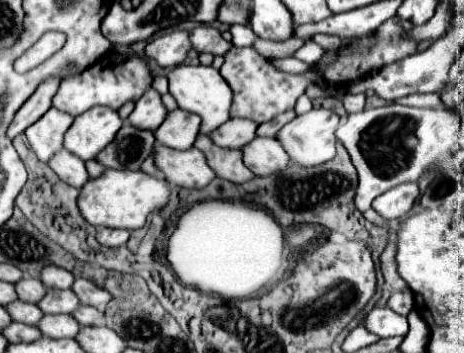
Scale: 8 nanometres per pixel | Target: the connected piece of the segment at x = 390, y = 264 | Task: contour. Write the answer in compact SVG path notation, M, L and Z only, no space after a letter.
M390 239L388 247L384 249L384 253L380 255L380 265L382 265L382 275L384 275L384 281L386 285L390 285L394 291L410 291L406 281L398 275L398 269L396 269L396 239Z

